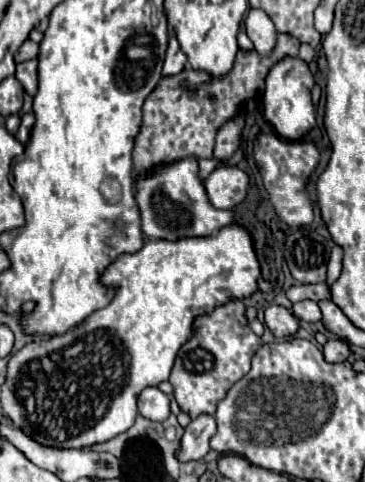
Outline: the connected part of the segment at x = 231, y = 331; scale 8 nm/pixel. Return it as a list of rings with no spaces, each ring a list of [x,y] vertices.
[[[229,299],[227,303],[215,307],[211,313],[199,315],[193,321],[191,339],[179,349],[169,383],[175,389],[175,399],[183,413],[195,419],[201,413],[213,413],[217,403],[227,395],[227,391],[251,369],[251,359],[263,345],[249,329],[245,315],[245,303],[239,299]]]

